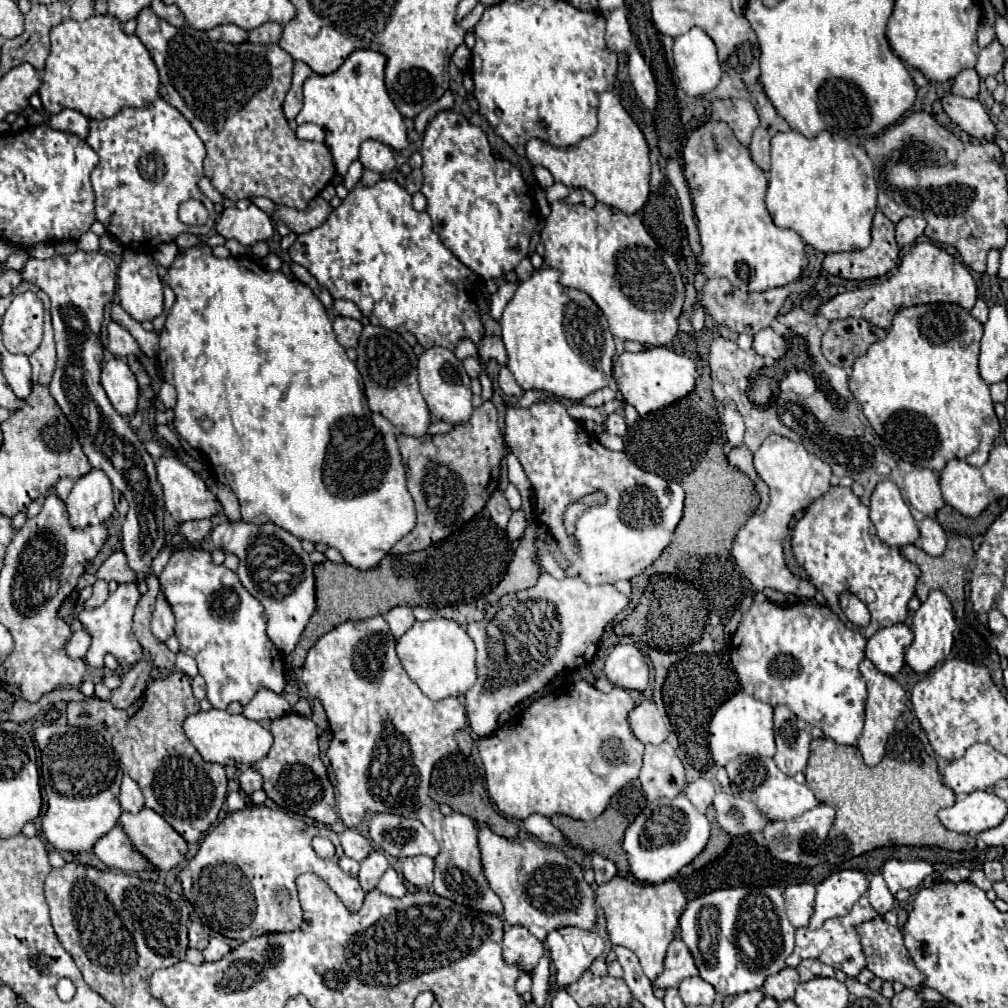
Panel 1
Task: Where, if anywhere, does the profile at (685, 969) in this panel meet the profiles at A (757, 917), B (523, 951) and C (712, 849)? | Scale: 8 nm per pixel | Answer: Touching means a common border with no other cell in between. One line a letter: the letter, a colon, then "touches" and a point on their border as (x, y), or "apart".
A: touches (691, 954)
B: apart
C: apart

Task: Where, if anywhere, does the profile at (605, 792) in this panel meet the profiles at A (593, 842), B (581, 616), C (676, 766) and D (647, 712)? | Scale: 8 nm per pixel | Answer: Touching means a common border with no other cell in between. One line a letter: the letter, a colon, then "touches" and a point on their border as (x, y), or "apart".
A: touches (600, 813)
B: touches (487, 735)
C: touches (642, 761)
D: touches (630, 727)

